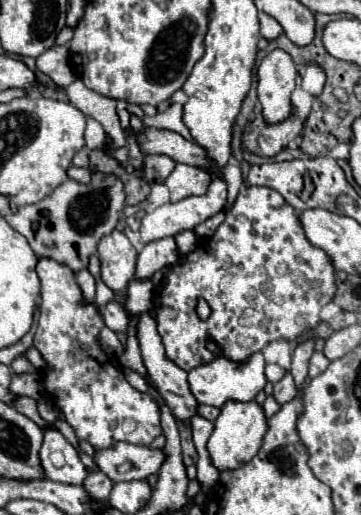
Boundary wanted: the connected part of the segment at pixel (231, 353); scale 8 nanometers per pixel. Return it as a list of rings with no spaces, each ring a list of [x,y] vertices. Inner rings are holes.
[[[243,186],[235,206],[227,212],[227,218],[217,232],[211,238],[205,238],[197,250],[181,256],[177,264],[171,266],[167,284],[157,294],[157,330],[169,358],[183,370],[193,370],[213,358],[213,354],[205,348],[207,338],[213,338],[227,358],[245,362],[253,352],[263,350],[263,346],[273,340],[295,340],[307,330],[313,330],[321,322],[321,308],[331,302],[333,294],[333,264],[323,250],[309,244],[295,208],[271,188]],[[199,298],[207,300],[211,308],[211,316],[207,320],[199,320],[197,316]]]

